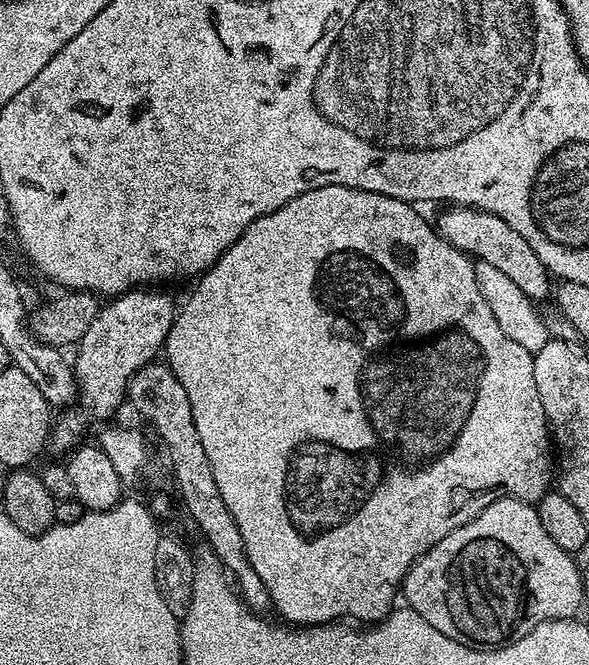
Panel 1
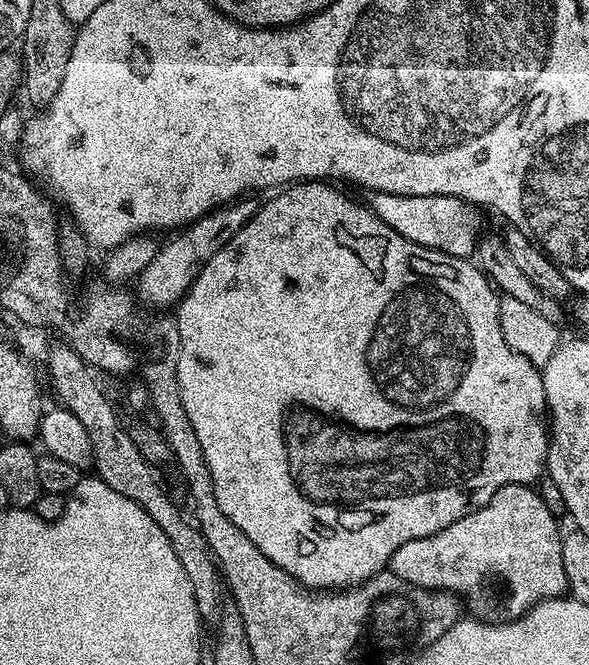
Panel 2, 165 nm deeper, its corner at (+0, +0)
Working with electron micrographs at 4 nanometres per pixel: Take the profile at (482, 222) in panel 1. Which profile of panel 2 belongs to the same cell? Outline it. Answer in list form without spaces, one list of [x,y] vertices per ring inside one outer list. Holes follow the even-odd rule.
[[[373,192],[368,199],[368,206],[376,217],[408,241],[460,259],[467,259],[475,253],[480,231],[476,226],[475,211],[467,201],[448,195],[398,195],[385,192]]]

